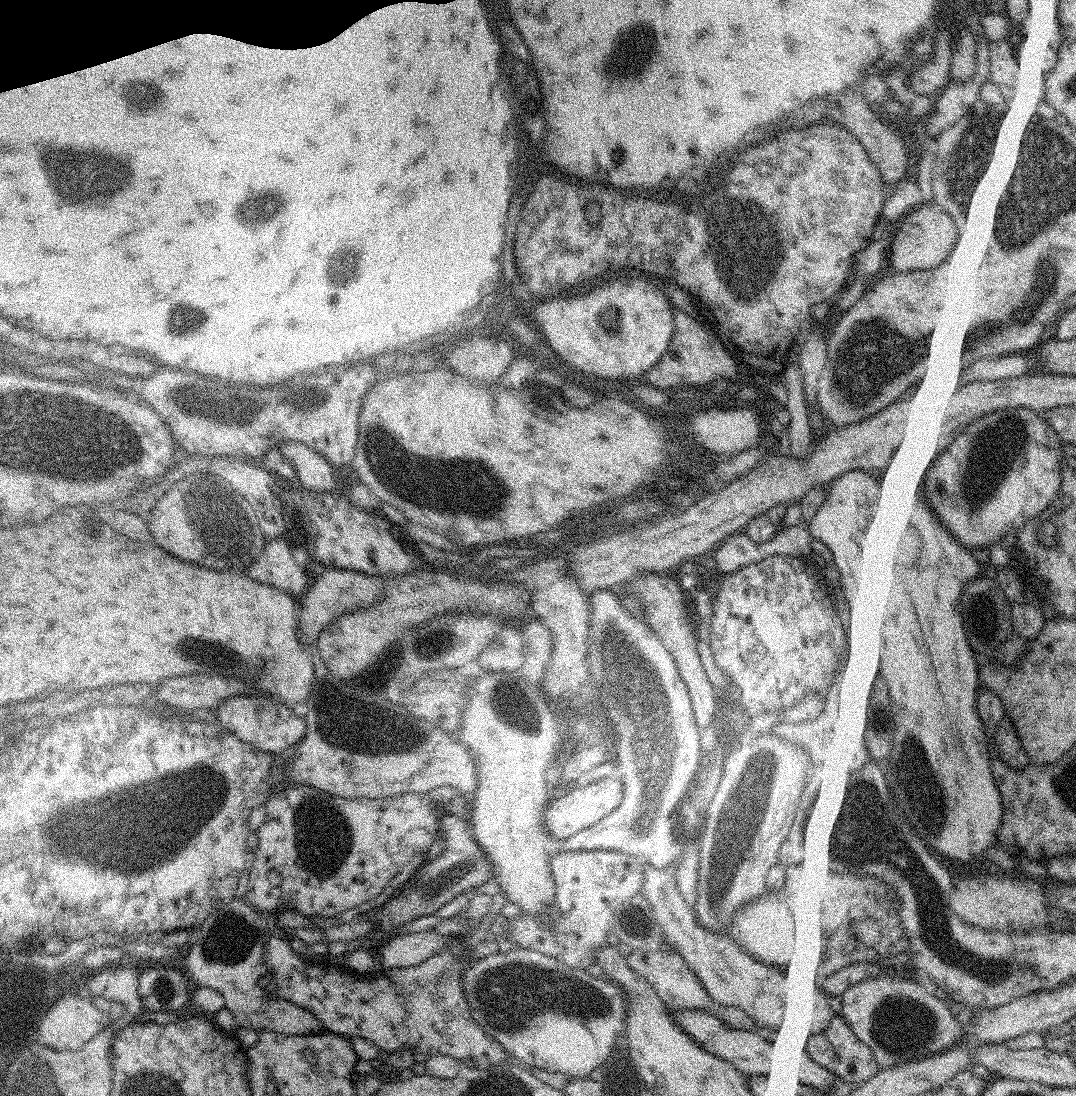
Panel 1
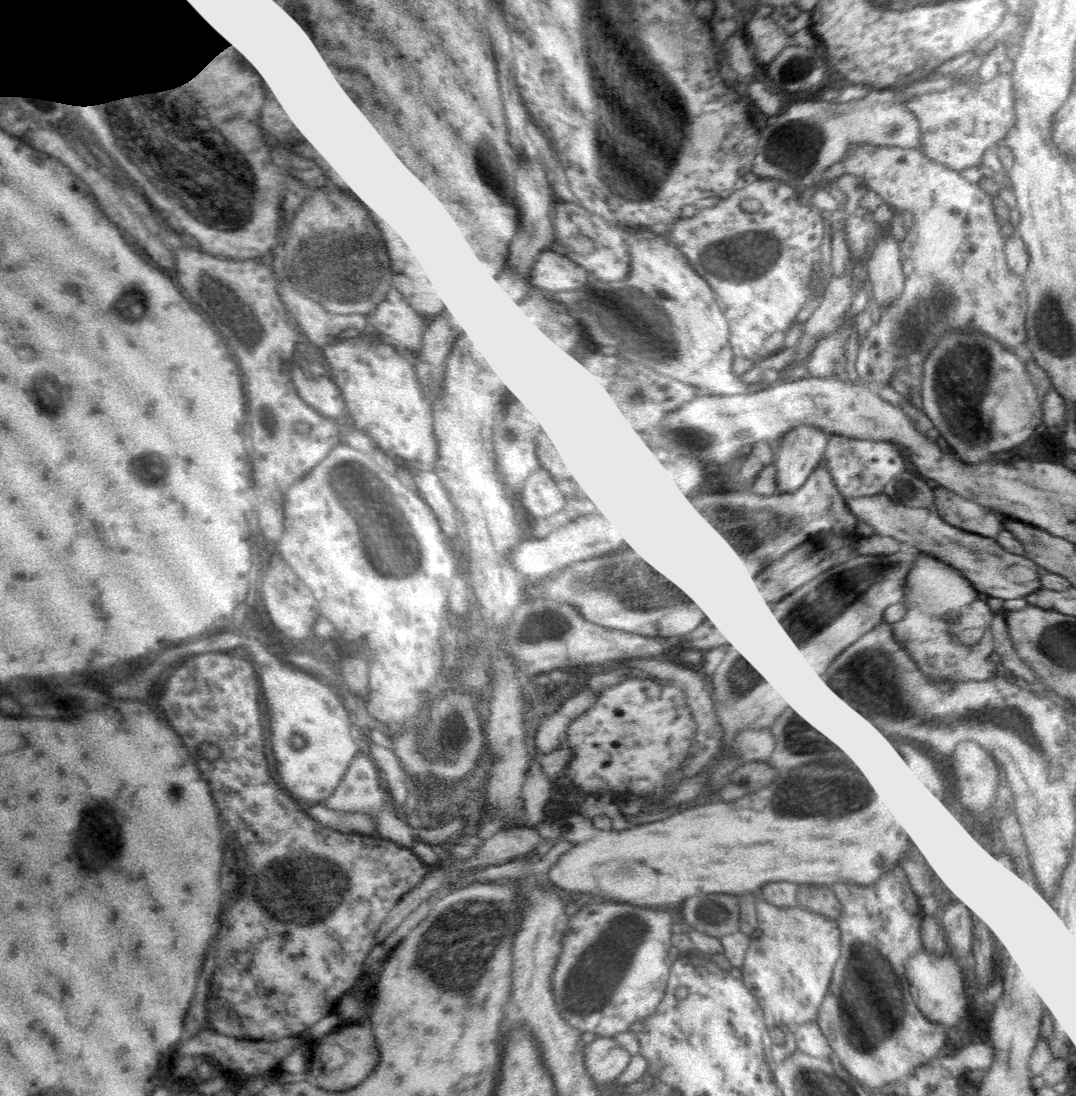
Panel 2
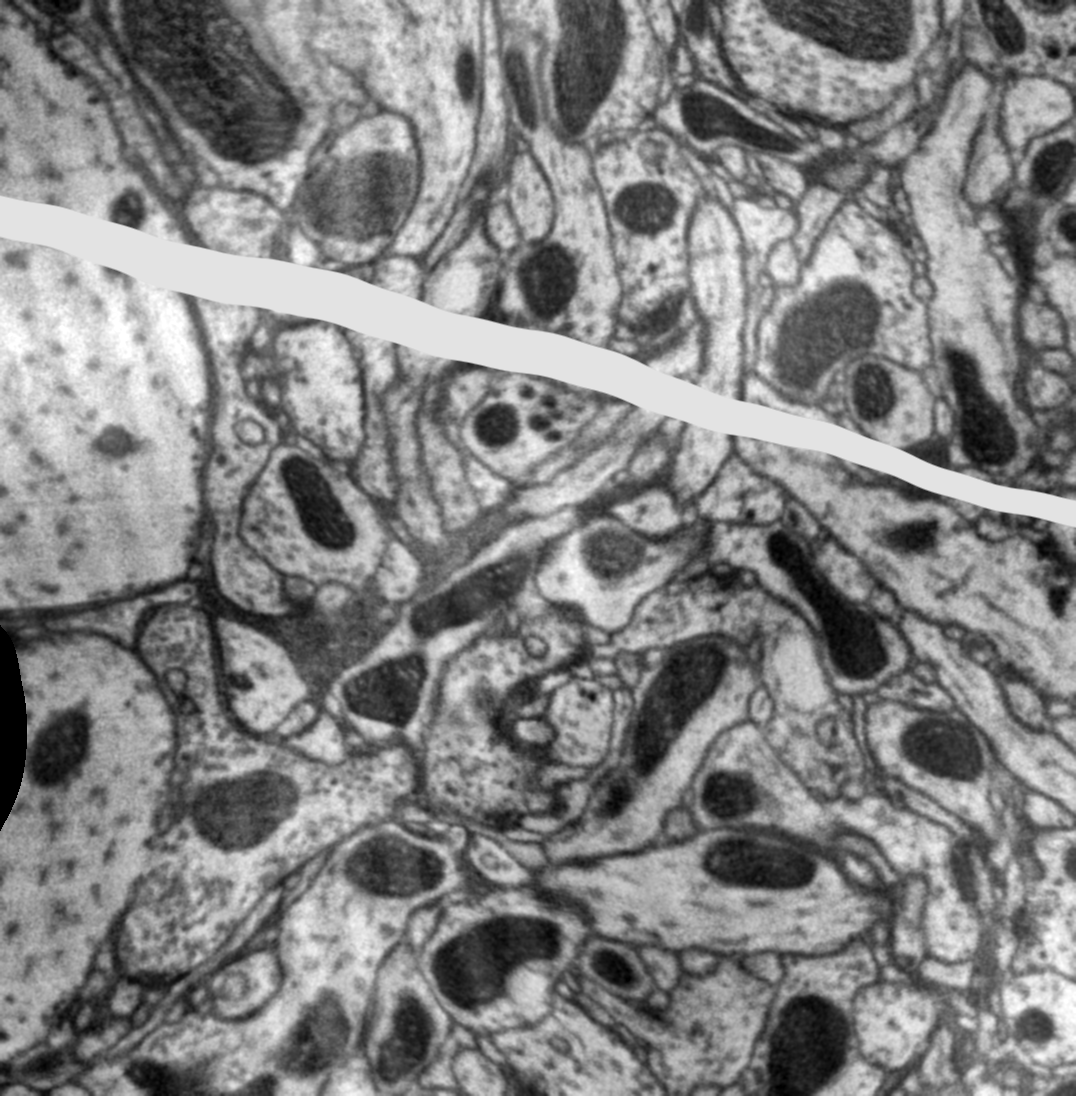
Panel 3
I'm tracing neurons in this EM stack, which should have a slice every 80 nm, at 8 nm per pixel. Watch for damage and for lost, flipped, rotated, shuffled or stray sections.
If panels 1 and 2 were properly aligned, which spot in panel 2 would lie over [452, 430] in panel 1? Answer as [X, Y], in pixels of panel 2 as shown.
[346, 554]

